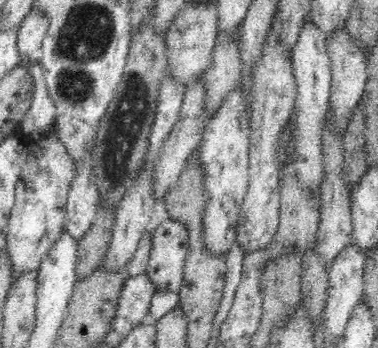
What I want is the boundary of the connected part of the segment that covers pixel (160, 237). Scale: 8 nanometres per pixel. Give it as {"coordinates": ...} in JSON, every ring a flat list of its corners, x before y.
{"coordinates":[[168,220,152,235,148,276,157,290,179,293,184,283,185,260,189,249,187,228]]}

